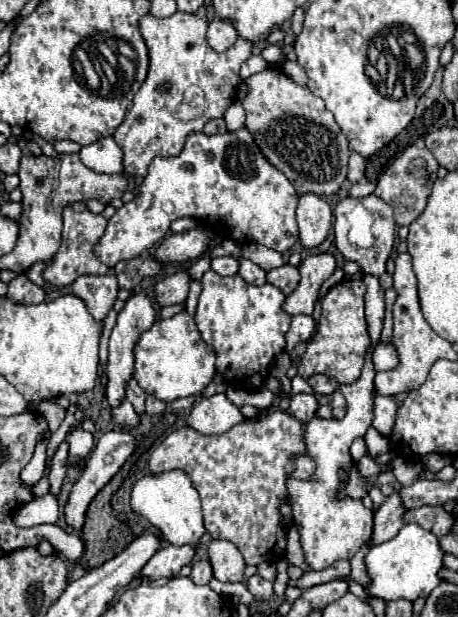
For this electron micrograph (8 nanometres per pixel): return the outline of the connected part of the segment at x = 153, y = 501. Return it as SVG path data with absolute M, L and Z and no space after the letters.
M181 468L159 472L159 474L147 474L139 478L131 490L131 508L137 514L145 516L153 526L157 526L169 544L195 546L199 538L205 534L199 492L195 490L189 474Z

